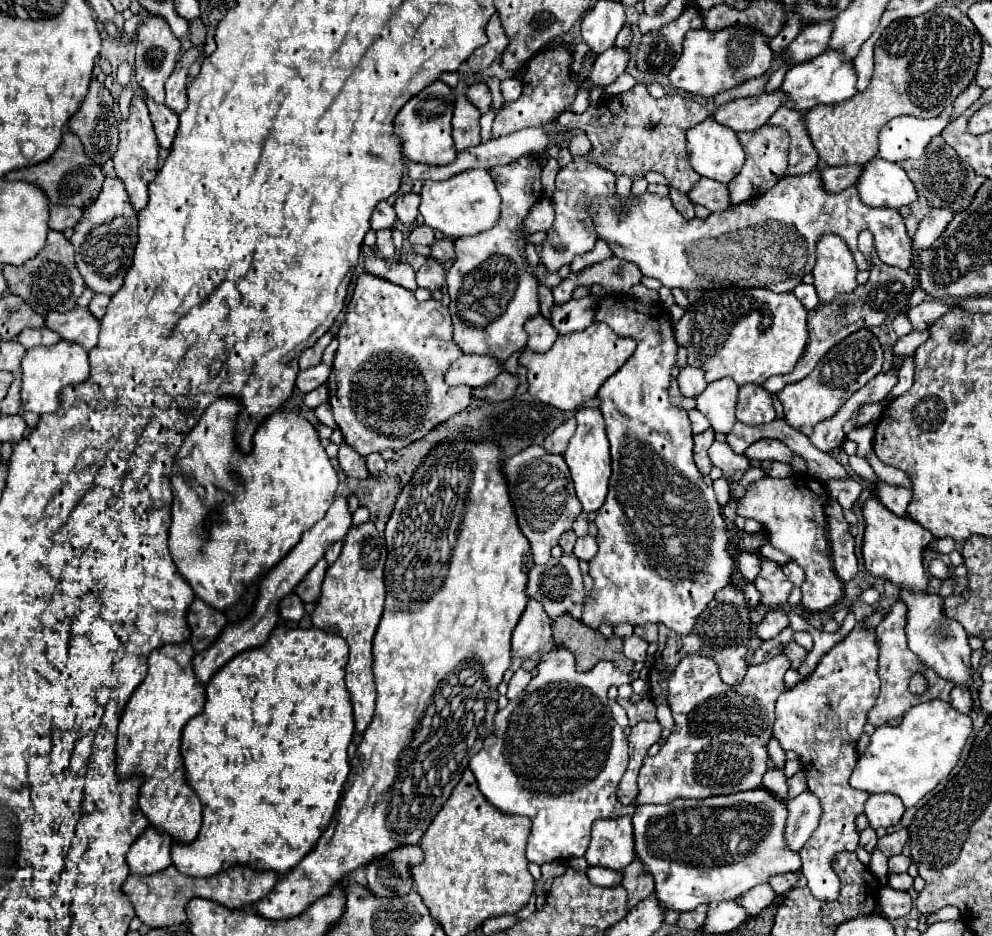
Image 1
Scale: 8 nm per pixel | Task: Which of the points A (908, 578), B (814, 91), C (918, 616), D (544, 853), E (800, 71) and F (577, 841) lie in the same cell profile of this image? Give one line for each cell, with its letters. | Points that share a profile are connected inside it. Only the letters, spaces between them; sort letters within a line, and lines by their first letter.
A
B E
C
D F

